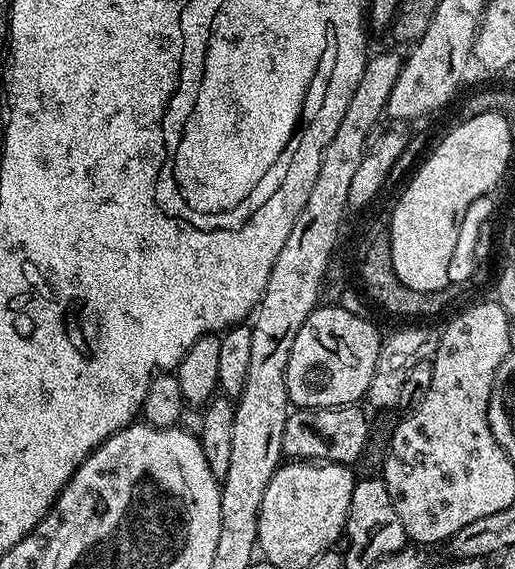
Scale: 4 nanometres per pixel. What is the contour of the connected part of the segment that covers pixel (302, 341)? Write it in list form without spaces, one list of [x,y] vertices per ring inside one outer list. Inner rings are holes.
[[[344,304],[339,305],[317,305],[312,311],[312,315],[298,328],[298,336],[294,336],[294,348],[290,348],[290,360],[286,364],[286,388],[288,389],[288,400],[293,407],[301,410],[325,410],[331,406],[350,406],[359,403],[365,397],[370,388],[370,376],[374,376],[374,364],[378,364],[378,352],[382,341],[382,334],[376,331],[376,326],[372,322],[367,322],[360,314],[355,314],[352,310],[347,310]]]

